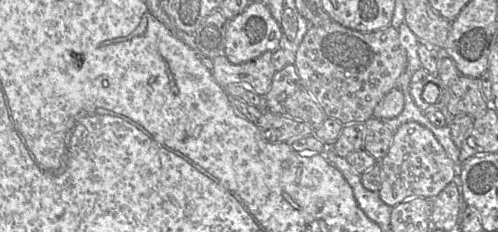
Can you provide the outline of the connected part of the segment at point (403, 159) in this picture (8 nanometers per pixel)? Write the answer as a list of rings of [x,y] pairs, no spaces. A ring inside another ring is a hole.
[[[413,121],[400,125],[393,133],[388,152],[378,163],[381,175],[381,186],[378,195],[384,203],[391,207],[413,197],[433,199],[457,177],[457,164],[449,157],[434,134],[425,126]]]

